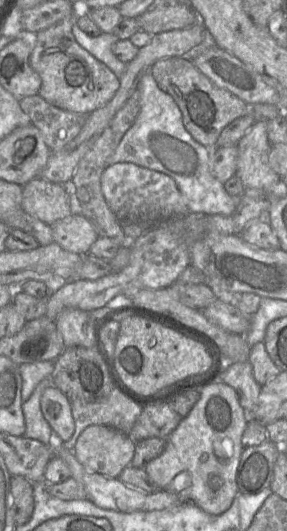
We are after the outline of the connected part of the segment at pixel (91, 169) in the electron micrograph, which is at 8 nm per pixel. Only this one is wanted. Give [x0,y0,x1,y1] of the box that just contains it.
[71,89,139,247]

